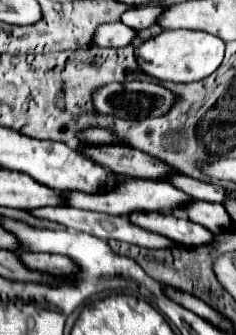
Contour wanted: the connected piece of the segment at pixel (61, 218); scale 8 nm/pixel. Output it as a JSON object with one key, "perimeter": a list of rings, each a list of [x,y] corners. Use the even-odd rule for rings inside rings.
{"perimeter":[[[67,205],[39,207],[39,209],[33,209],[29,213],[33,217],[49,219],[49,221],[65,225],[67,229],[83,231],[83,233],[101,237],[105,241],[117,239],[117,241],[125,241],[125,243],[139,245],[139,247],[149,247],[149,249],[171,247],[173,245],[173,241],[163,237],[163,235],[149,233],[149,231],[145,231],[141,227],[131,225],[127,217],[115,217],[115,215],[105,215],[105,213],[91,213],[91,211],[83,211],[83,209],[73,209],[73,207],[67,207]]]}

